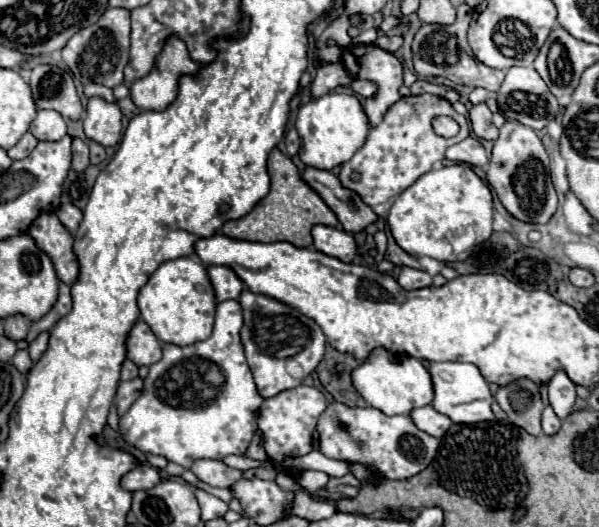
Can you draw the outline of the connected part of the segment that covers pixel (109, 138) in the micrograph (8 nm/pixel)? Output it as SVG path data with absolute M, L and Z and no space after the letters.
M91 98L87 104L83 130L89 140L95 140L103 148L115 148L123 132L119 106L109 104L101 98Z

